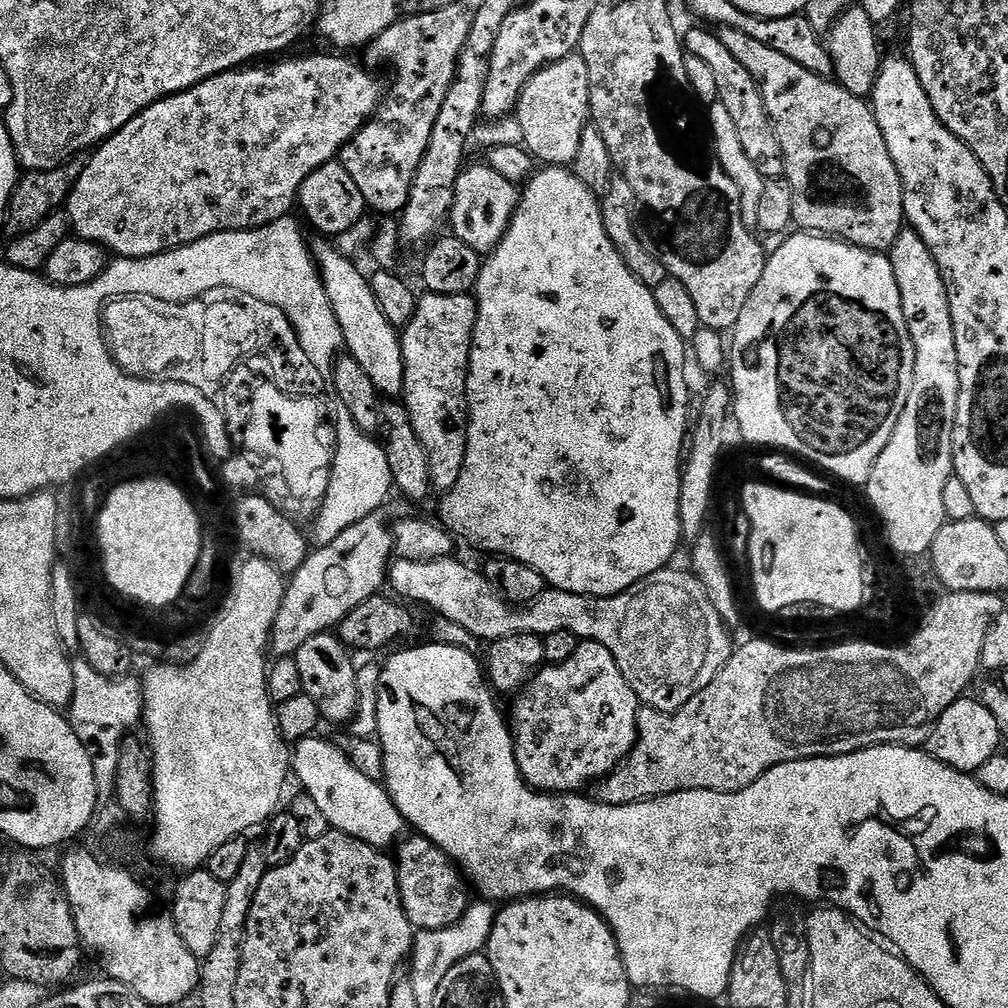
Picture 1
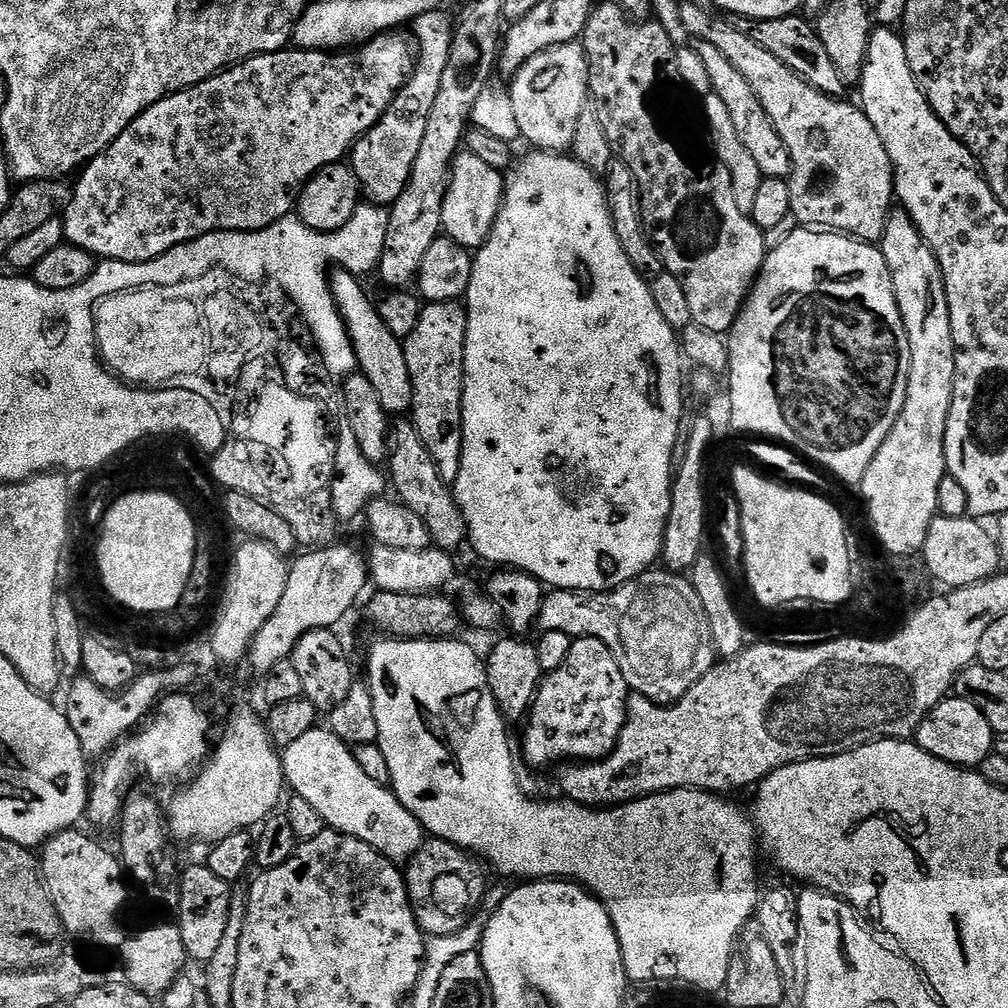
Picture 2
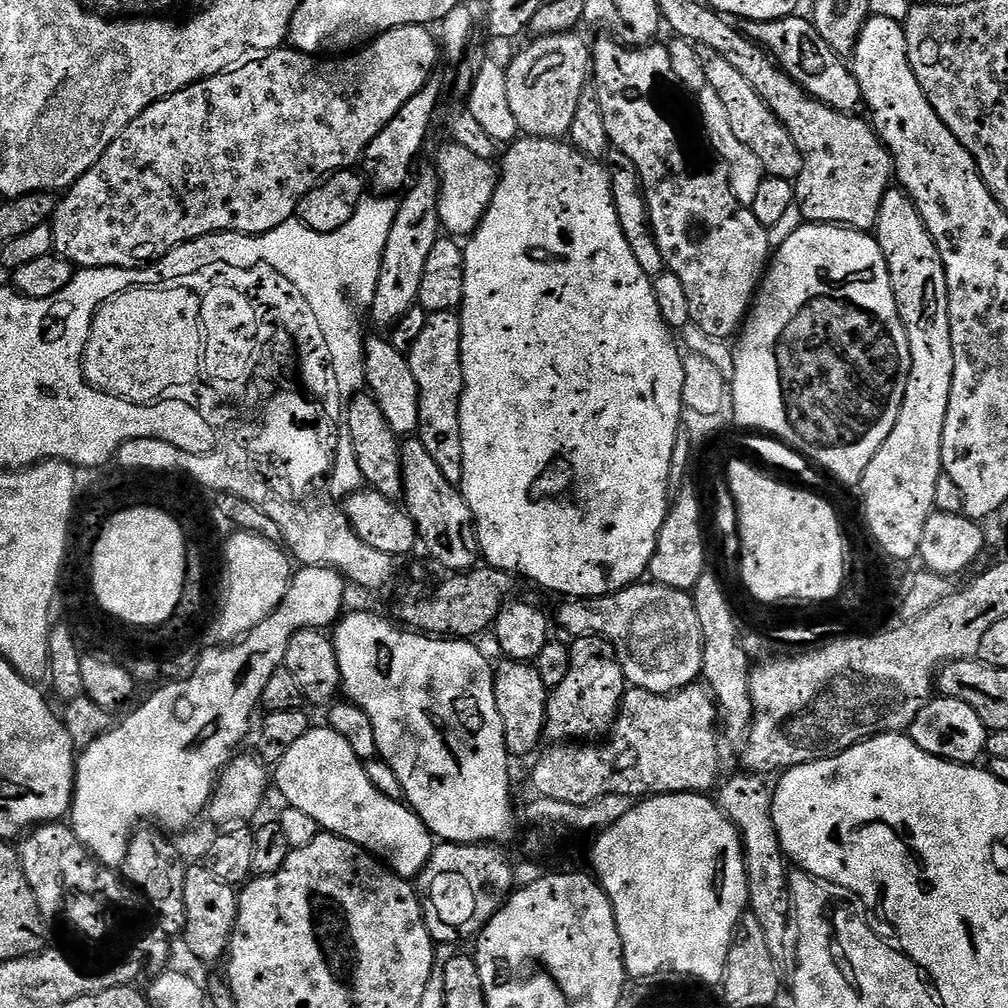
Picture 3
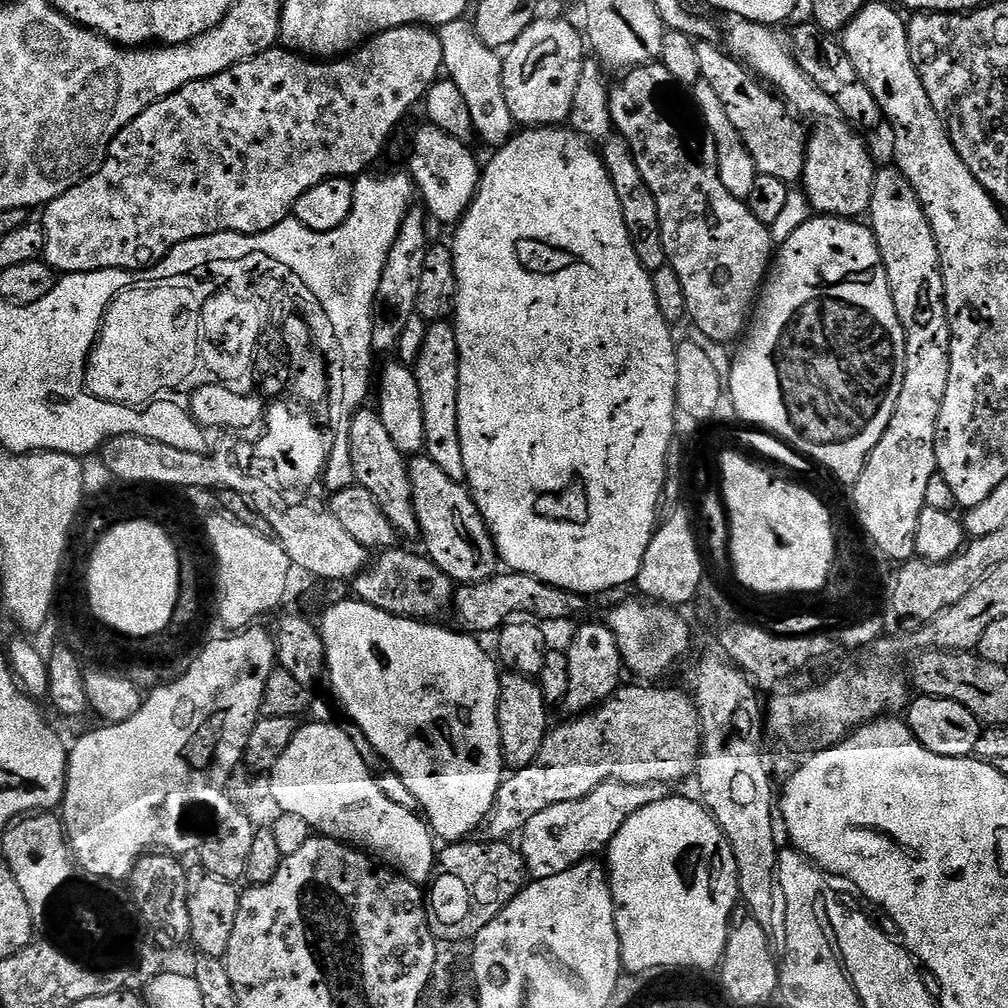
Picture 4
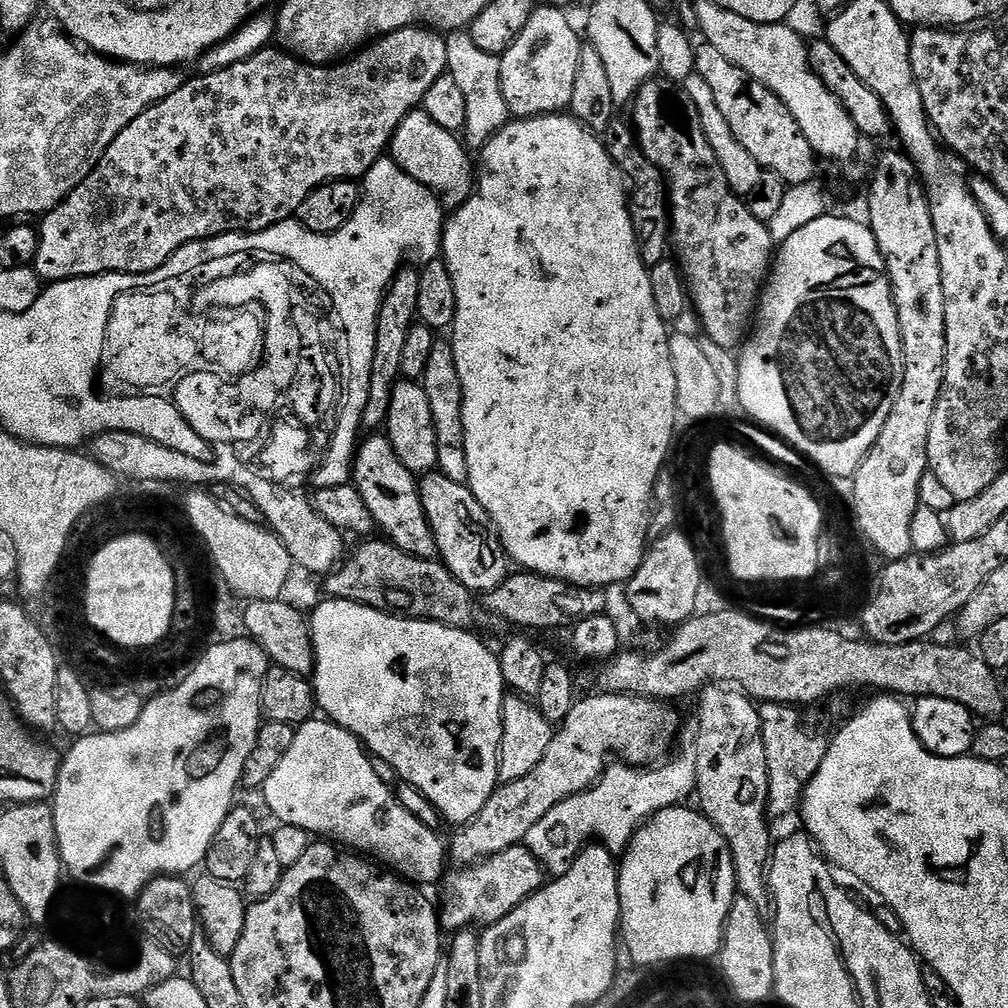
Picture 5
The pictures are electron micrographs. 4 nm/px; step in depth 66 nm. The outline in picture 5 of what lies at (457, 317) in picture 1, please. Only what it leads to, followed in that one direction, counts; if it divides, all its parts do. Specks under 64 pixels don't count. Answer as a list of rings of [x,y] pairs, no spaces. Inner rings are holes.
[[[437,342],[426,361],[426,374],[422,381],[426,398],[430,401],[430,414],[434,414],[434,438],[438,438],[438,462],[436,468],[455,484],[467,484],[466,438],[462,426],[462,381],[458,378],[458,366],[454,366],[452,345]]]

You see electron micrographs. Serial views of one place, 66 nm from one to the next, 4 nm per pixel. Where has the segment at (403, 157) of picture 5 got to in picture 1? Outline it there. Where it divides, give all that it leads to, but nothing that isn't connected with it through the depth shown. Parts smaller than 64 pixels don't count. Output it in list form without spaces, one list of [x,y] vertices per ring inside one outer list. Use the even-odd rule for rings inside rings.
[[[480,162],[465,167],[456,183],[456,197],[450,213],[451,235],[462,238],[466,246],[481,254],[491,254],[502,242],[506,230],[516,212],[518,203],[517,185],[506,182],[502,174]]]

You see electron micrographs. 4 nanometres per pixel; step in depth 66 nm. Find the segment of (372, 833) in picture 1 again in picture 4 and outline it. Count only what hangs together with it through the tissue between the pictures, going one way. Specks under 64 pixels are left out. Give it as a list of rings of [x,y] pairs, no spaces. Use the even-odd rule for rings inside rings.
[[[305,723],[298,734],[294,734],[294,742],[286,746],[286,754],[278,758],[278,766],[272,769],[270,779],[276,807],[281,813],[298,814],[298,818],[302,818],[312,827],[313,833],[329,836],[332,840],[341,840],[344,844],[368,853],[410,882],[424,886],[431,881],[436,870],[437,837],[428,827],[427,820],[386,798],[379,789],[377,777],[367,768],[345,729],[335,728],[332,724]]]

